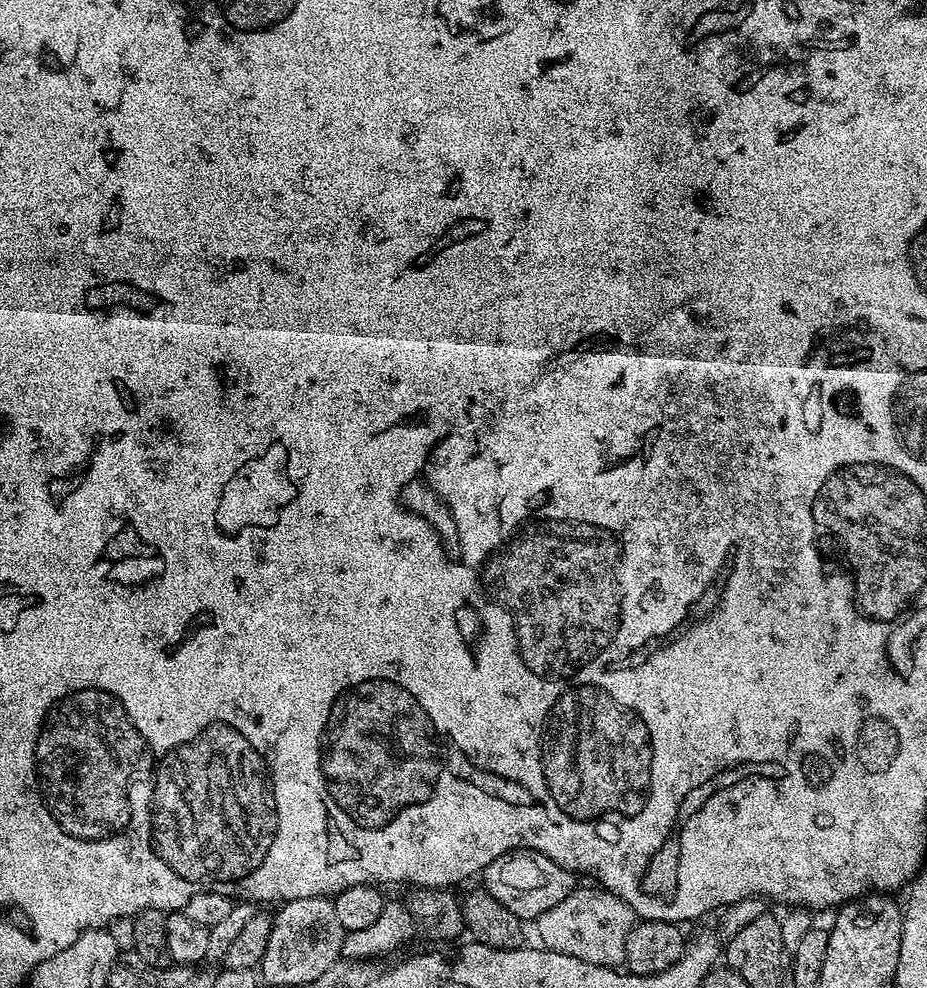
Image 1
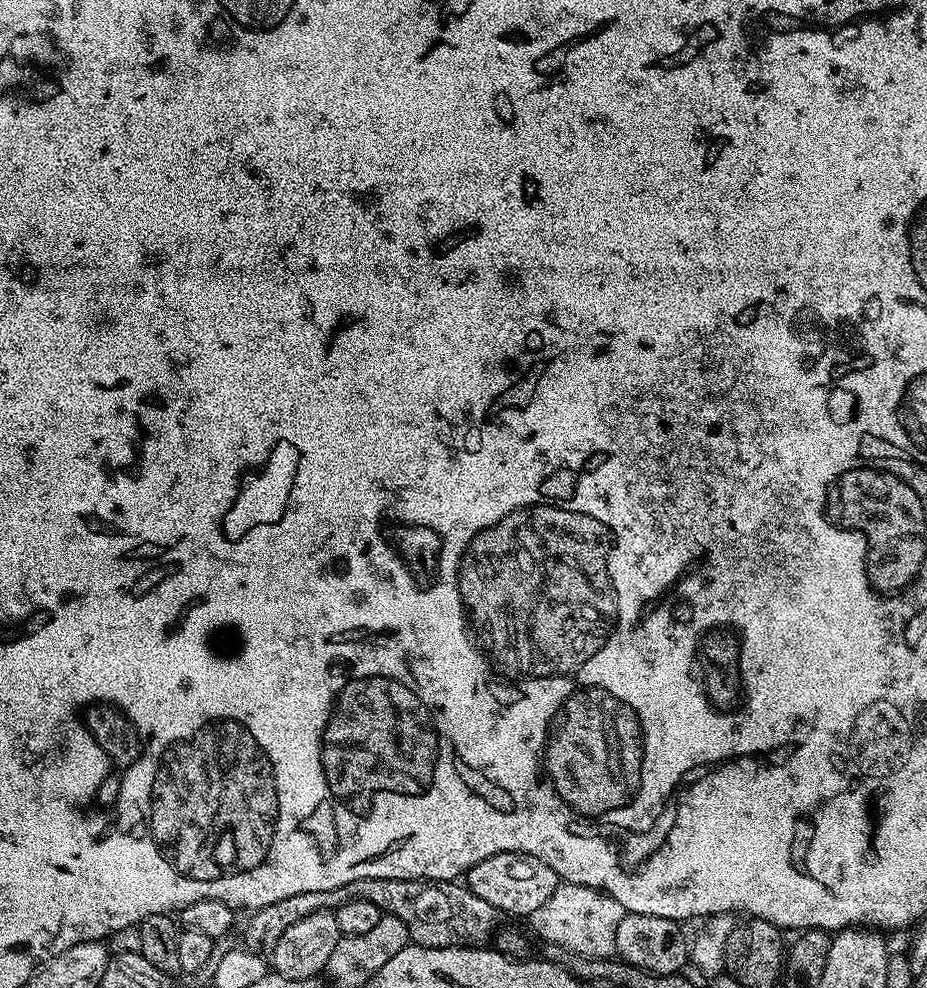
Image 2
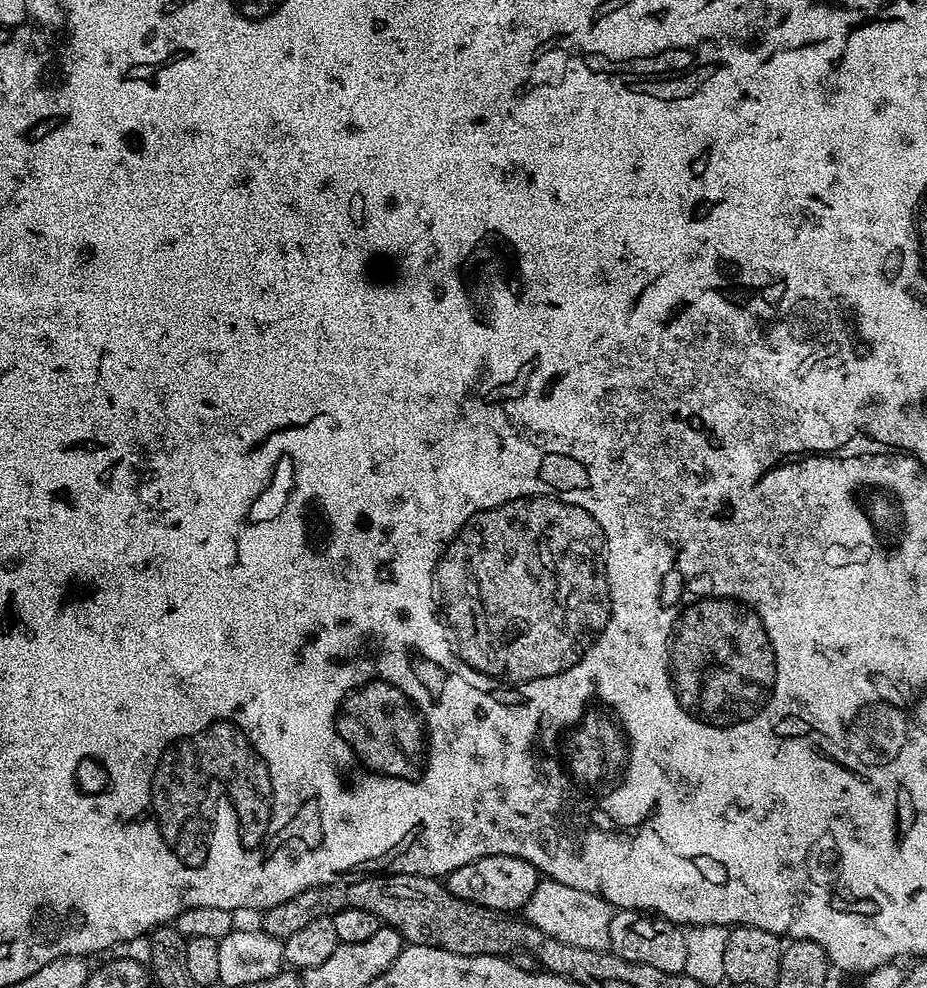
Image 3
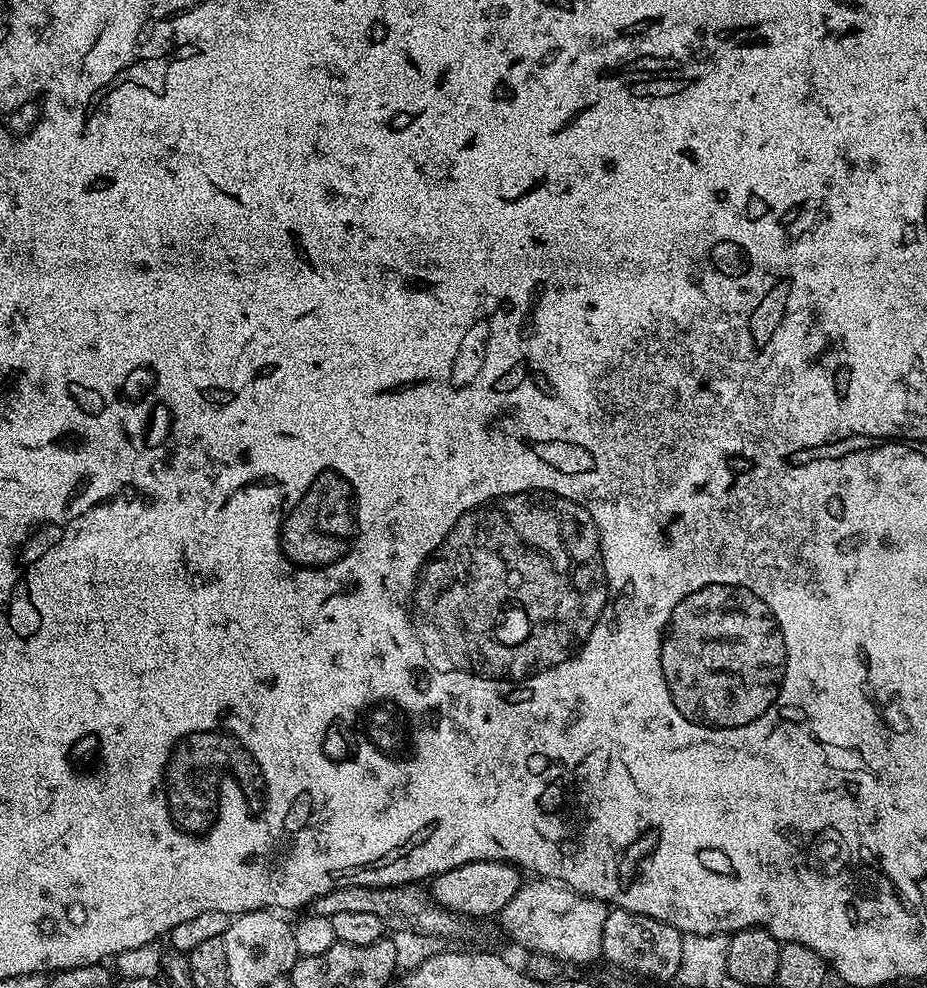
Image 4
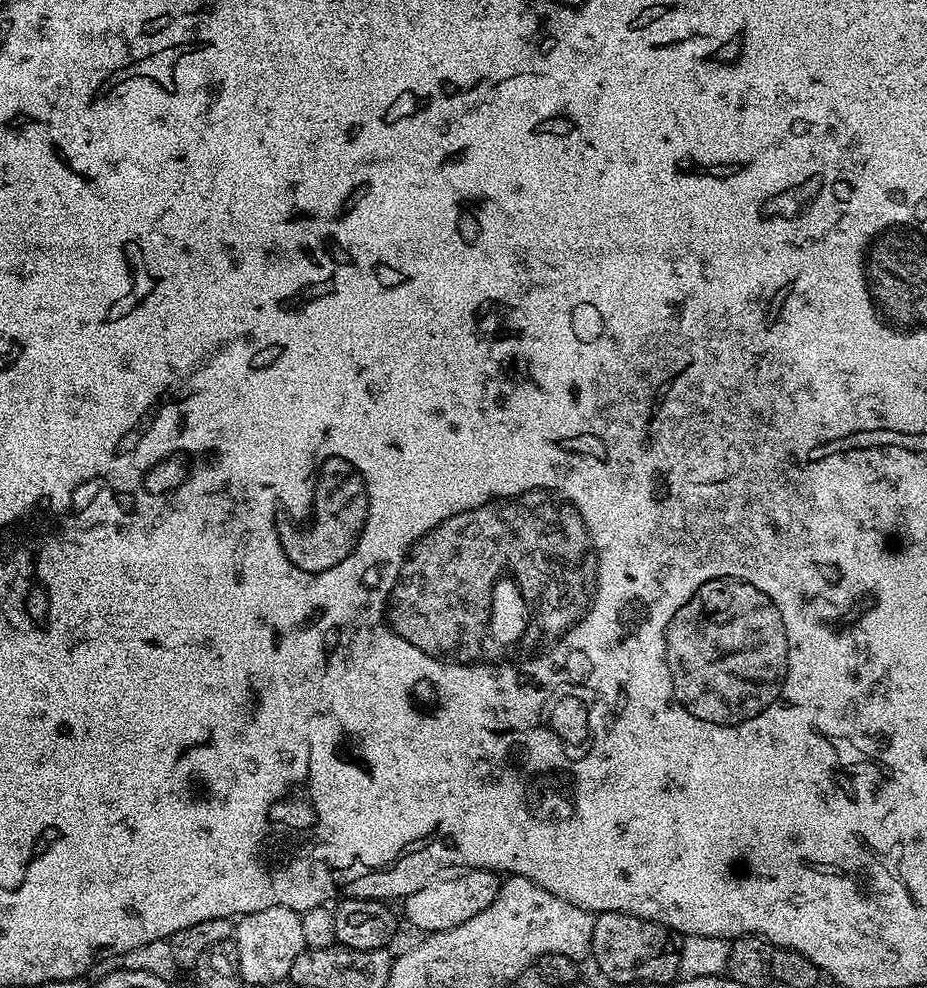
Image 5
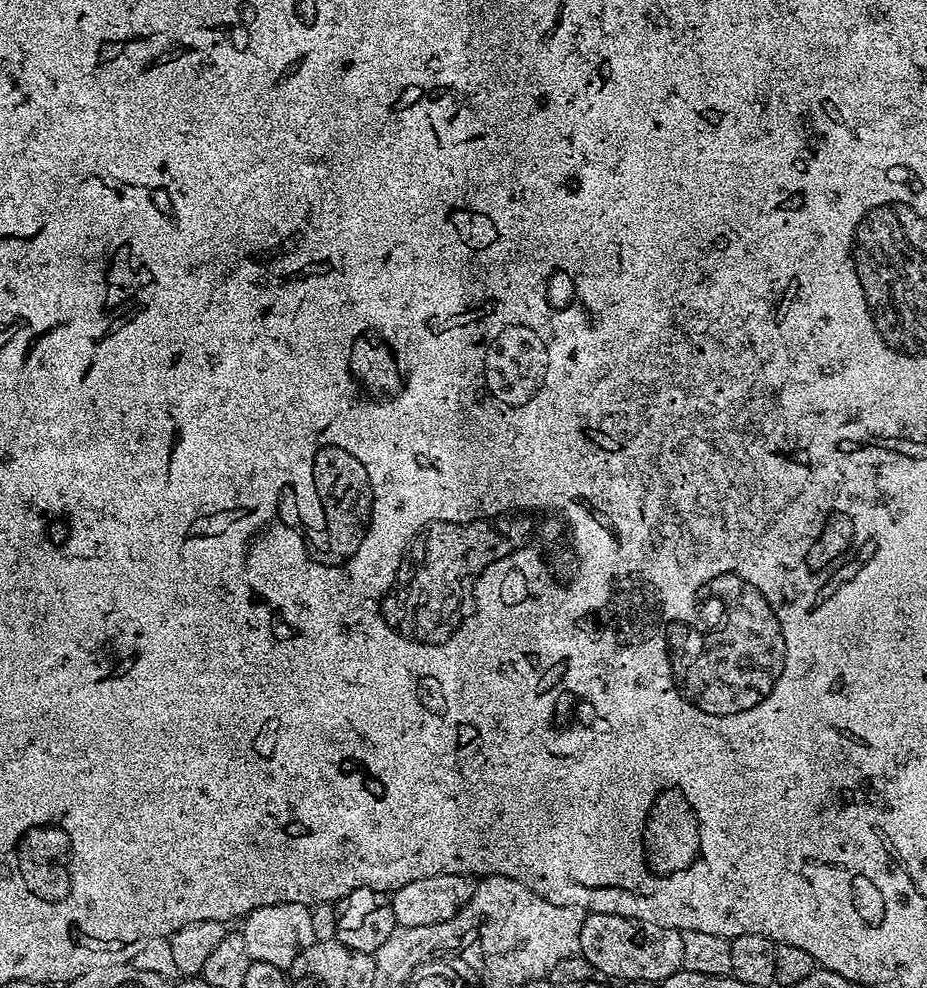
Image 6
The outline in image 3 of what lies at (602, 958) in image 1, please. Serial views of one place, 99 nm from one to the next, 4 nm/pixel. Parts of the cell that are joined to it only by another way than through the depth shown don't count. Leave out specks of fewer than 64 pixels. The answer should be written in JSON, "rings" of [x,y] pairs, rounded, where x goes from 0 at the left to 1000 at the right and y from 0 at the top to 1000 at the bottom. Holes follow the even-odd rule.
{"rings":[[[584,890],[581,897],[572,905],[563,920],[564,930],[580,937],[580,941],[589,941],[593,949],[602,949],[602,953],[615,953],[615,957],[629,957],[631,962],[659,961],[658,933],[662,926],[660,916],[645,905],[636,905],[632,901],[619,901],[619,897],[606,897],[606,893]]]}

